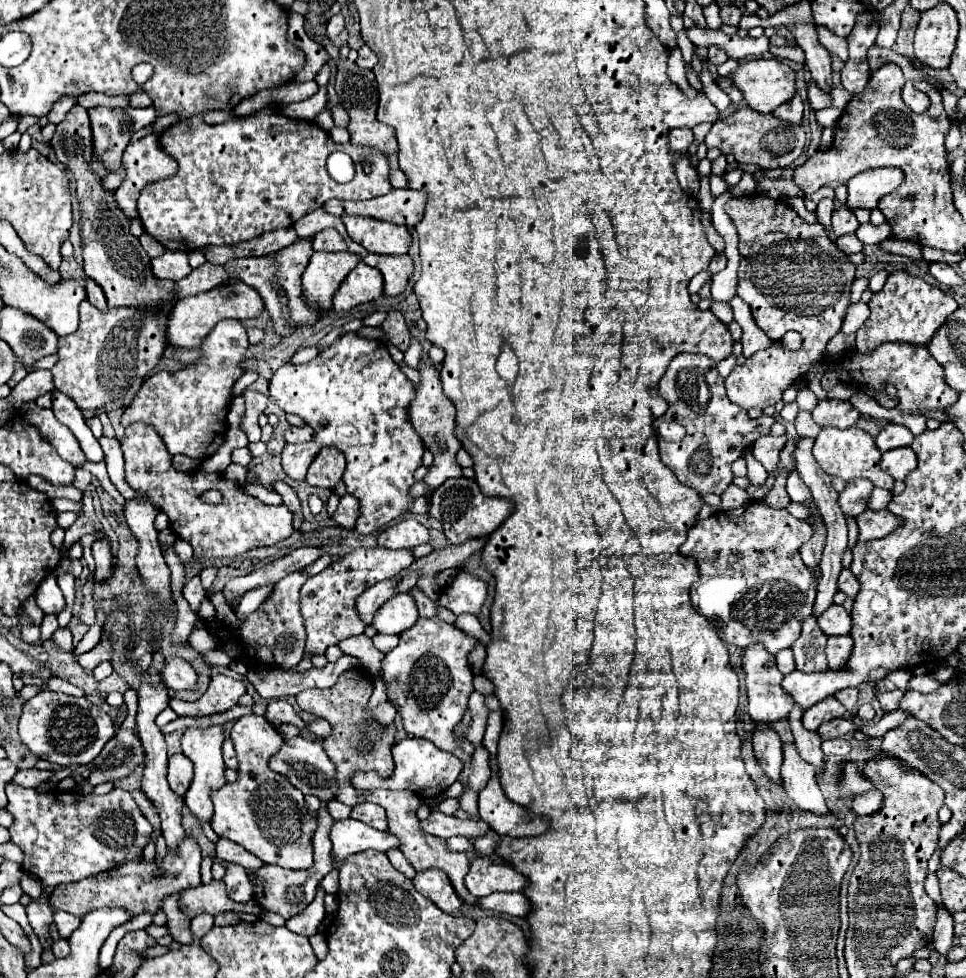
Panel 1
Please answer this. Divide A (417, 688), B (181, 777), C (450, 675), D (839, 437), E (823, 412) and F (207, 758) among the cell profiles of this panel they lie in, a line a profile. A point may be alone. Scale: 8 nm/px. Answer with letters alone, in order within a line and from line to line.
A C
B
D
E
F

